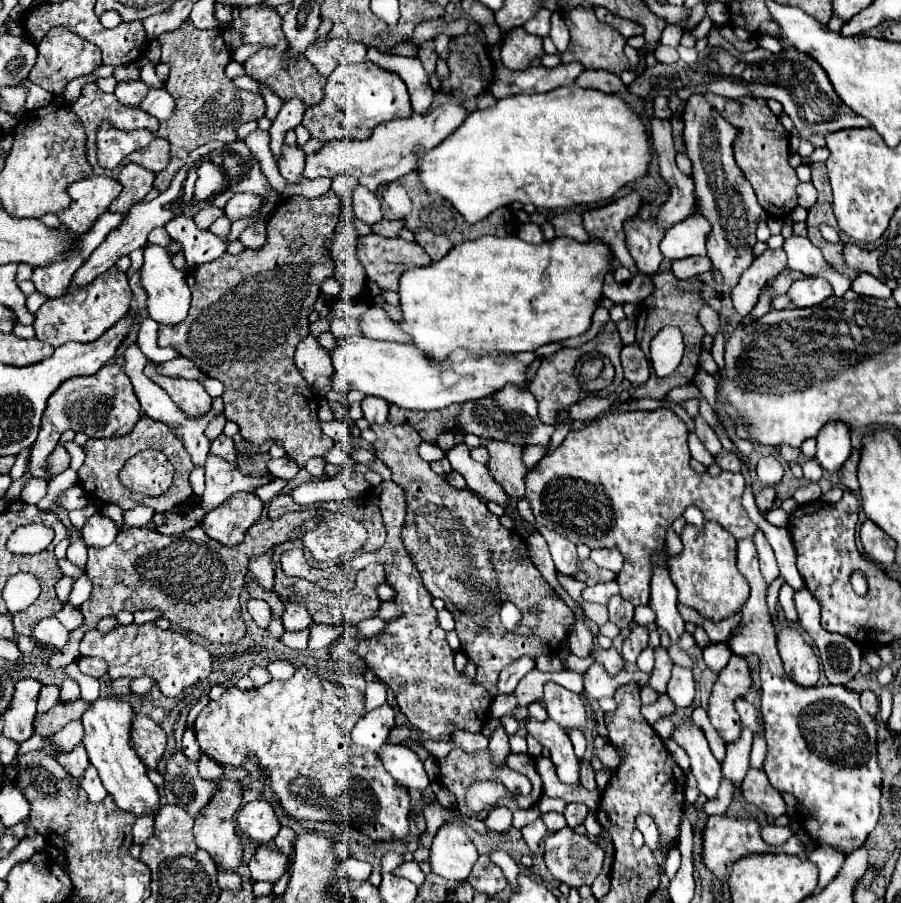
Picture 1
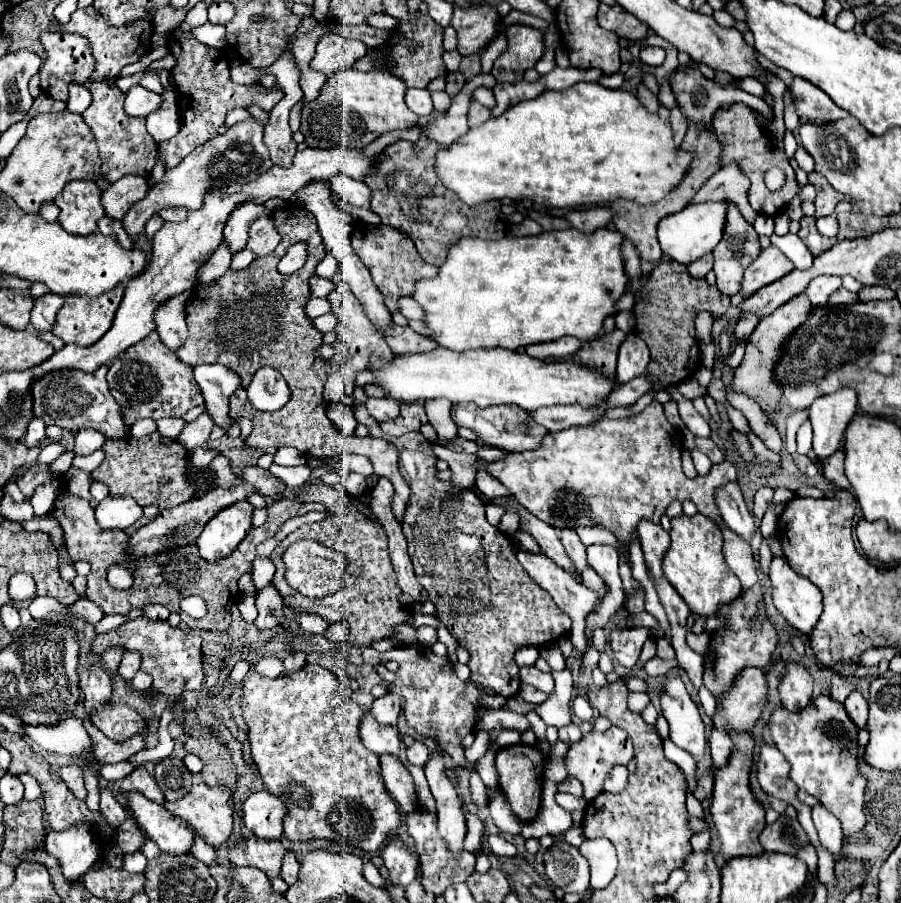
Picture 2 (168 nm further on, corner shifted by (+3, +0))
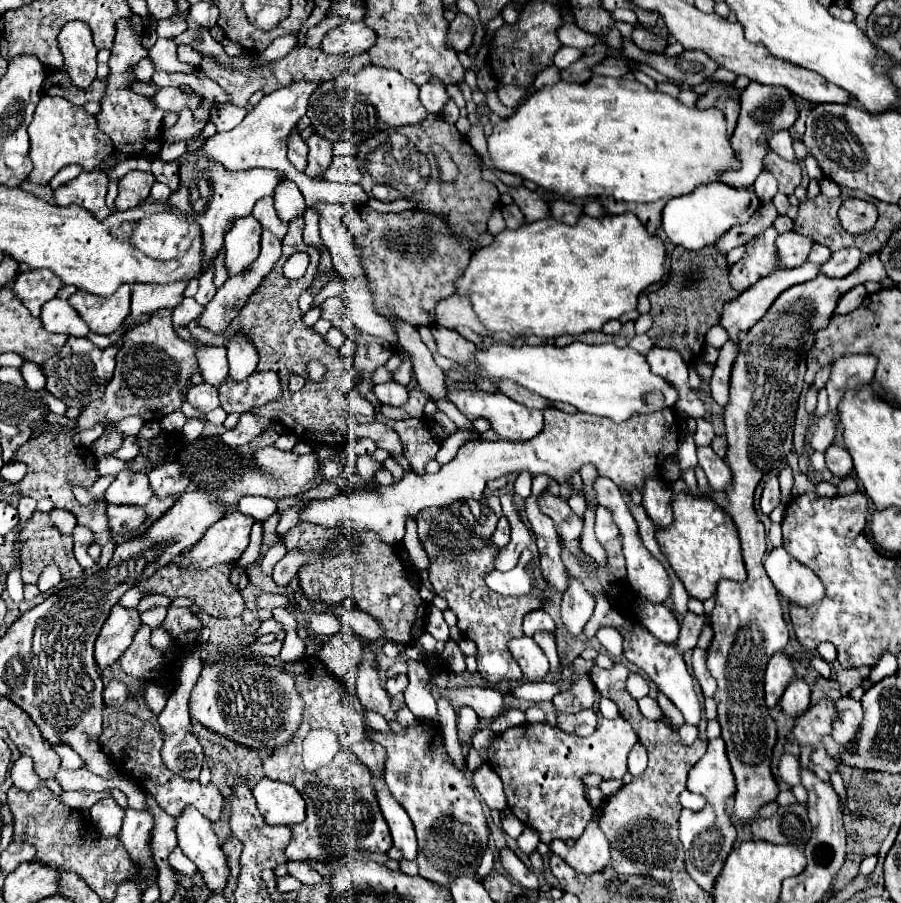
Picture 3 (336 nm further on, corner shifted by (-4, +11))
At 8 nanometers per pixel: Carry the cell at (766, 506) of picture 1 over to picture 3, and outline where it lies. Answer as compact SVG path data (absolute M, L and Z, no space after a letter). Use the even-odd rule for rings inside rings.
M772 476L772 478L766 482L766 488L764 488L764 492L762 492L762 500L760 500L762 514L768 516L778 504L780 504L780 486L778 486L778 478Z

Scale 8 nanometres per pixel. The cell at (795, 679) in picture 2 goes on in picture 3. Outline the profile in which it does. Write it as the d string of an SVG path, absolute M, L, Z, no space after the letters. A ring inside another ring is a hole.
M794 680L784 690L780 706L788 718L798 718L810 706L810 686L804 680Z

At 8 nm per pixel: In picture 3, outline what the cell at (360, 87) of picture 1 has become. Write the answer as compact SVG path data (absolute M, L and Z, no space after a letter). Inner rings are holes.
M368 66L358 74L342 72L338 78L322 82L310 98L308 118L314 130L332 140L350 140L360 144L362 140L378 134L382 128L398 128L408 124L418 124L426 118L426 108L422 108L418 98L418 86L406 80L400 72Z

